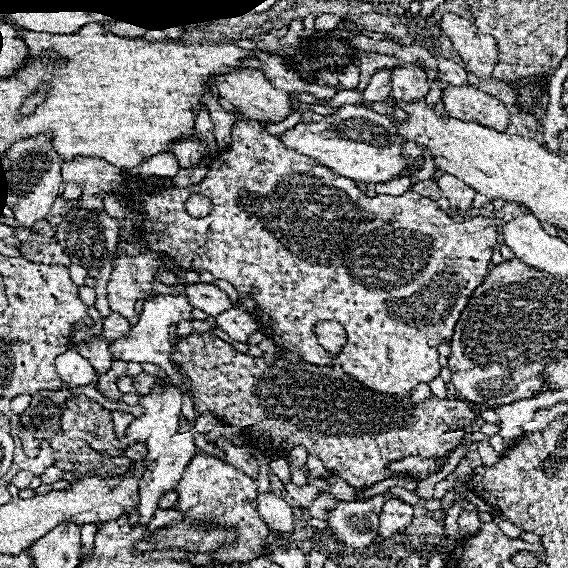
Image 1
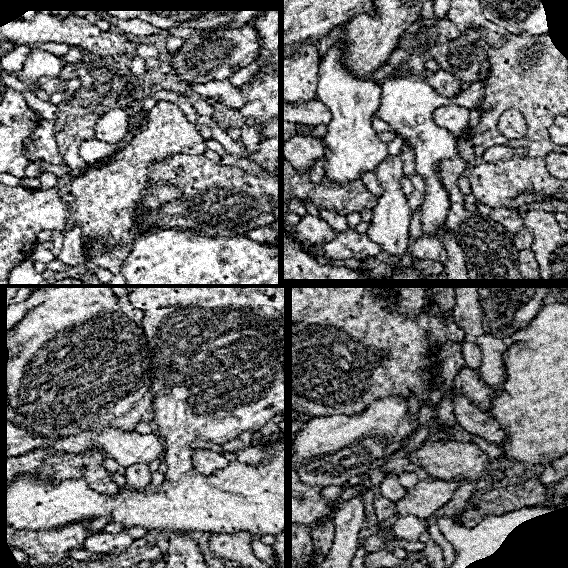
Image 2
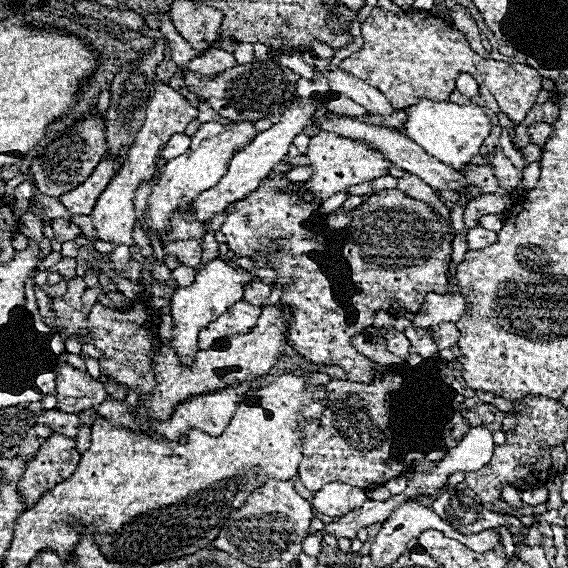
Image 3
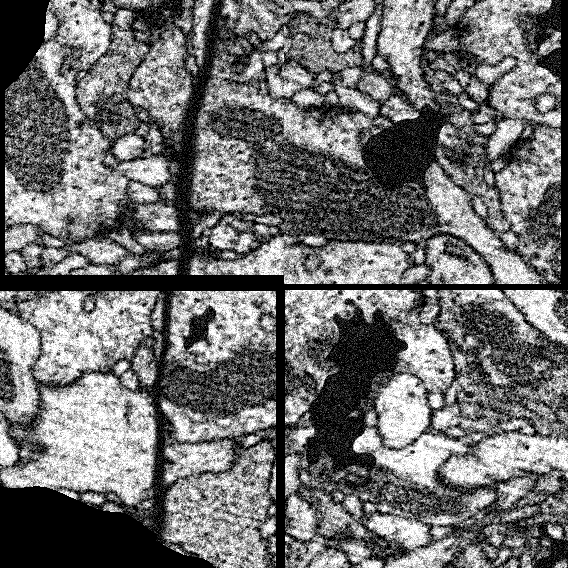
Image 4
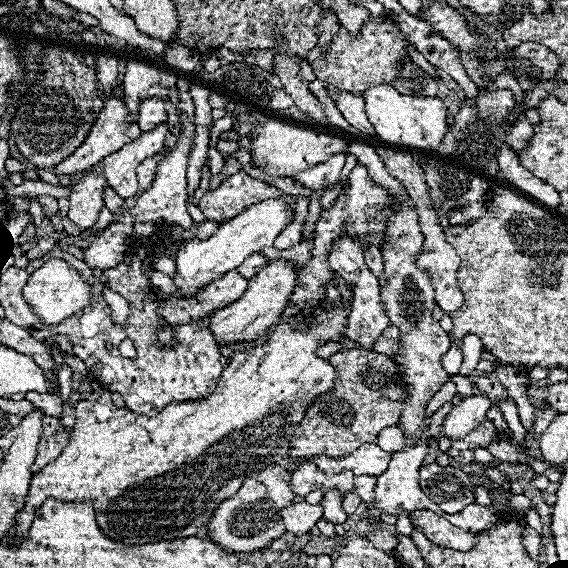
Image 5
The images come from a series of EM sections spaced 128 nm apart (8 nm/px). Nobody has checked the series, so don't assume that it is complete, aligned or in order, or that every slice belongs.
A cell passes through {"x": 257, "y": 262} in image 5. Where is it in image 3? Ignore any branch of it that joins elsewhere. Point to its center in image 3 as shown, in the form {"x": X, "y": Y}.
{"x": 257, "y": 292}

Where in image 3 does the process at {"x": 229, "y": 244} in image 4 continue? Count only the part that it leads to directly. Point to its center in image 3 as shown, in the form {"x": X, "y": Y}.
{"x": 241, "y": 317}

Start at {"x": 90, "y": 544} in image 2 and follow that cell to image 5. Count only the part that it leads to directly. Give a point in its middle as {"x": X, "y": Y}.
{"x": 414, "y": 127}

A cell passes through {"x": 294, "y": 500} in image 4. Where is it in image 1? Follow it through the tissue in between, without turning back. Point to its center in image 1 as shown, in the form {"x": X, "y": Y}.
{"x": 409, "y": 84}

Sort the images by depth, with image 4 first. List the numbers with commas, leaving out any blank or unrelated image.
4, 1, 2, 3, 5

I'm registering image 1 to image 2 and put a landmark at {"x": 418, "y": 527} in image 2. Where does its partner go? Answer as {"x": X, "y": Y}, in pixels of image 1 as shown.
{"x": 296, "y": 35}

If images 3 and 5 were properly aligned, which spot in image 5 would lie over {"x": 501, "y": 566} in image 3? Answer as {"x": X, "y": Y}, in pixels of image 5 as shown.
{"x": 489, "y": 543}

